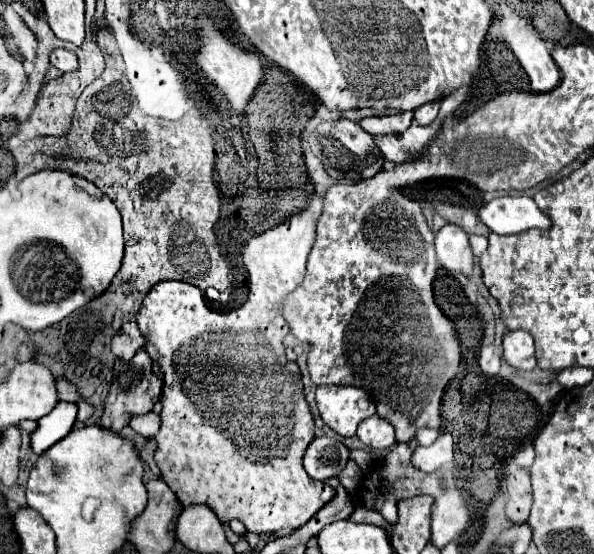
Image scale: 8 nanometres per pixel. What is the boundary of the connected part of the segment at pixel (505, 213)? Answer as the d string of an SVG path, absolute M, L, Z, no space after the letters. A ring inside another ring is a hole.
M506 195L486 203L480 211L480 219L498 235L514 235L526 229L548 229L550 219L538 209L532 197Z

